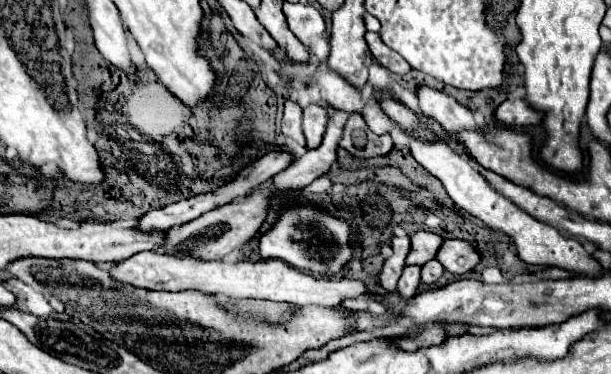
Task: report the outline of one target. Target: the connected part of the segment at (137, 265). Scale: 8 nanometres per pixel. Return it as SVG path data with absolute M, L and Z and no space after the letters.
M141 251L135 253L111 267L111 277L119 283L127 283L133 287L145 289L163 289L163 291L183 291L195 289L211 295L227 295L233 299L253 297L253 299L269 299L269 301L287 301L295 305L341 305L345 299L355 299L367 291L363 281L347 279L343 275L335 277L313 277L299 269L289 267L281 259L267 261L237 261L237 263L221 263L221 261L195 261L191 257L177 259L171 255Z

